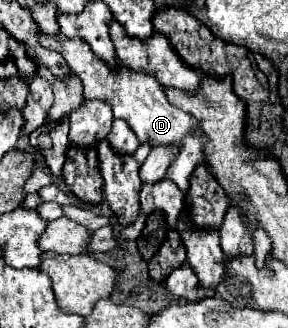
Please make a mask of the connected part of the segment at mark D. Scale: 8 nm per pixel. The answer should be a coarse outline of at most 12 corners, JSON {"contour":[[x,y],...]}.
{"contour":[[41,34],[141,144],[177,148],[167,178],[181,192],[207,136],[153,76],[113,72],[83,40]]}

